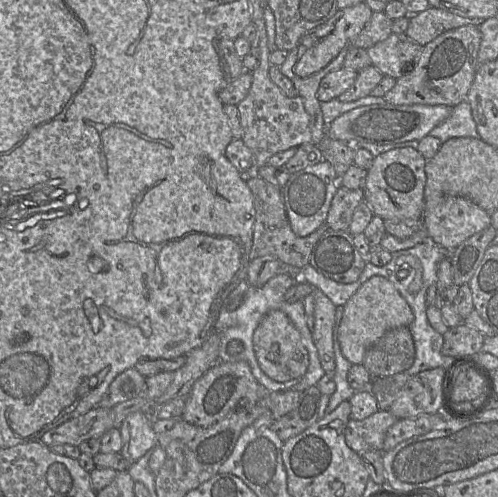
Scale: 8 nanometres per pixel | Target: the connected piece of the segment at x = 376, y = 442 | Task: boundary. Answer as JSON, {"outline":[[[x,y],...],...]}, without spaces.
{"outline":[[[379,410],[363,420],[350,419],[345,429],[346,443],[357,453],[381,451],[389,428],[397,420],[389,410]]]}

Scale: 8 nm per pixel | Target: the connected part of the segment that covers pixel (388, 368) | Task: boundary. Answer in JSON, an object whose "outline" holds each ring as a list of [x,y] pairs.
{"outline":[[[409,327],[393,329],[379,338],[366,352],[363,365],[373,378],[407,371],[415,361],[415,345]]]}

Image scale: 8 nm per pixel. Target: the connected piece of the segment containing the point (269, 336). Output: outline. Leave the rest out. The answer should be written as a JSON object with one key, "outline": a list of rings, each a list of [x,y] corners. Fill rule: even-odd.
{"outline":[[[272,310],[263,317],[253,334],[253,346],[261,370],[277,382],[301,379],[307,372],[308,351],[299,331],[281,310]]]}

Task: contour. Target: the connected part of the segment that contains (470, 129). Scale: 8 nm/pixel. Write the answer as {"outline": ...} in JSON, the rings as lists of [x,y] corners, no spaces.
{"outline":[[[463,101],[454,106],[449,118],[435,127],[430,135],[442,142],[459,137],[479,138],[469,103]]]}

